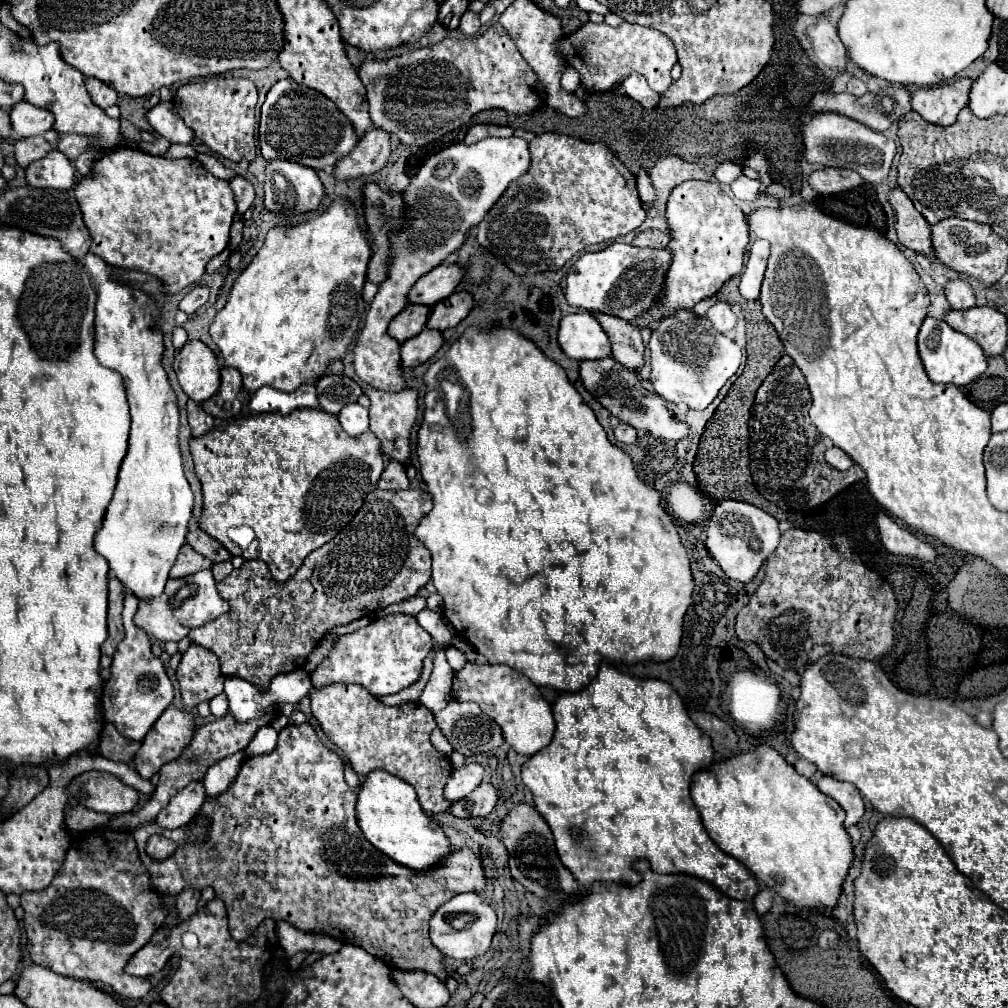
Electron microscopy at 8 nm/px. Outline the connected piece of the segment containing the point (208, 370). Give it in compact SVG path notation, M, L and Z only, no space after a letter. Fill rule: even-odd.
M190 340L180 350L178 382L196 402L212 398L220 388L220 368L214 352L200 340Z

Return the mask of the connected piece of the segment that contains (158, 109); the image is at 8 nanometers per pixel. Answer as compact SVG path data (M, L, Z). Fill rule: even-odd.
M160 102L154 108L146 112L148 124L166 140L178 142L178 144L190 144L192 142L192 128L188 128L180 116L176 114L172 102Z

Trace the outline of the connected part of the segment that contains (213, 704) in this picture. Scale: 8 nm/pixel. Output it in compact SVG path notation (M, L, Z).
M222 692L222 694L214 696L214 698L210 700L210 708L212 708L212 714L214 714L214 716L225 716L228 712L228 699L226 694Z

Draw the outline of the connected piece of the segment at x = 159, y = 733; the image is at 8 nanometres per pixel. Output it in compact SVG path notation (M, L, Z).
M170 706L144 736L142 746L134 756L136 772L148 780L166 762L180 758L184 748L188 748L188 744L192 742L194 730L194 716Z

